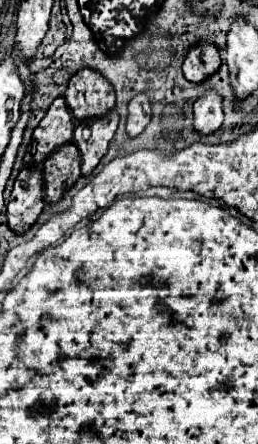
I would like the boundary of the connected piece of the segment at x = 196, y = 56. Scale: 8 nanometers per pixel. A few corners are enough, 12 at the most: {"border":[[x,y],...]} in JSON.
{"border":[[195,45],[183,63],[187,81],[203,83],[219,69],[215,45]]}

